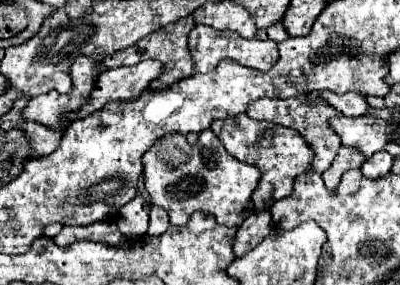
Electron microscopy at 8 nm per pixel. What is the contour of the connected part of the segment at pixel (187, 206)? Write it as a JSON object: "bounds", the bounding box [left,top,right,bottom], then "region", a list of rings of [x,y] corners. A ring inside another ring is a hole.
{"bounds":[144,130,260,226],"region":[[[212,130],[200,132],[198,142],[190,146],[180,134],[172,134],[168,138],[188,156],[188,160],[176,168],[168,168],[166,164],[158,164],[156,160],[152,164],[144,164],[144,186],[150,196],[150,204],[164,208],[170,216],[172,226],[184,226],[194,212],[212,214],[218,224],[224,226],[240,226],[246,216],[254,212],[254,208],[250,206],[250,196],[258,186],[260,170],[228,154],[224,144]]]}

